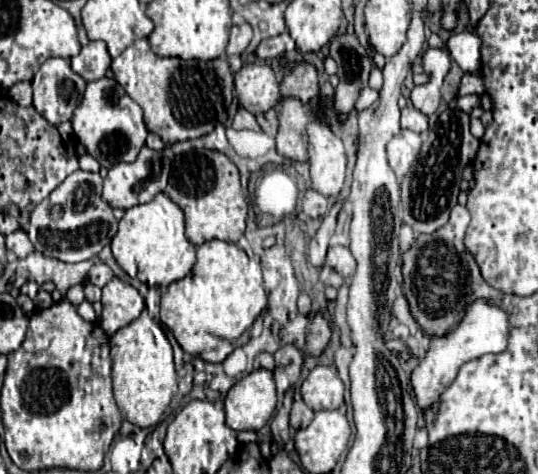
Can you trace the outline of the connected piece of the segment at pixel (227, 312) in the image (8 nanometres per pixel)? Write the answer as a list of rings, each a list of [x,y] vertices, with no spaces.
[[[207,241],[197,247],[197,263],[191,271],[191,279],[179,279],[169,285],[169,291],[161,297],[161,321],[175,335],[181,349],[207,363],[223,363],[229,353],[249,341],[253,321],[267,307],[267,293],[263,289],[263,275],[259,261],[247,257],[243,249],[227,241]]]

